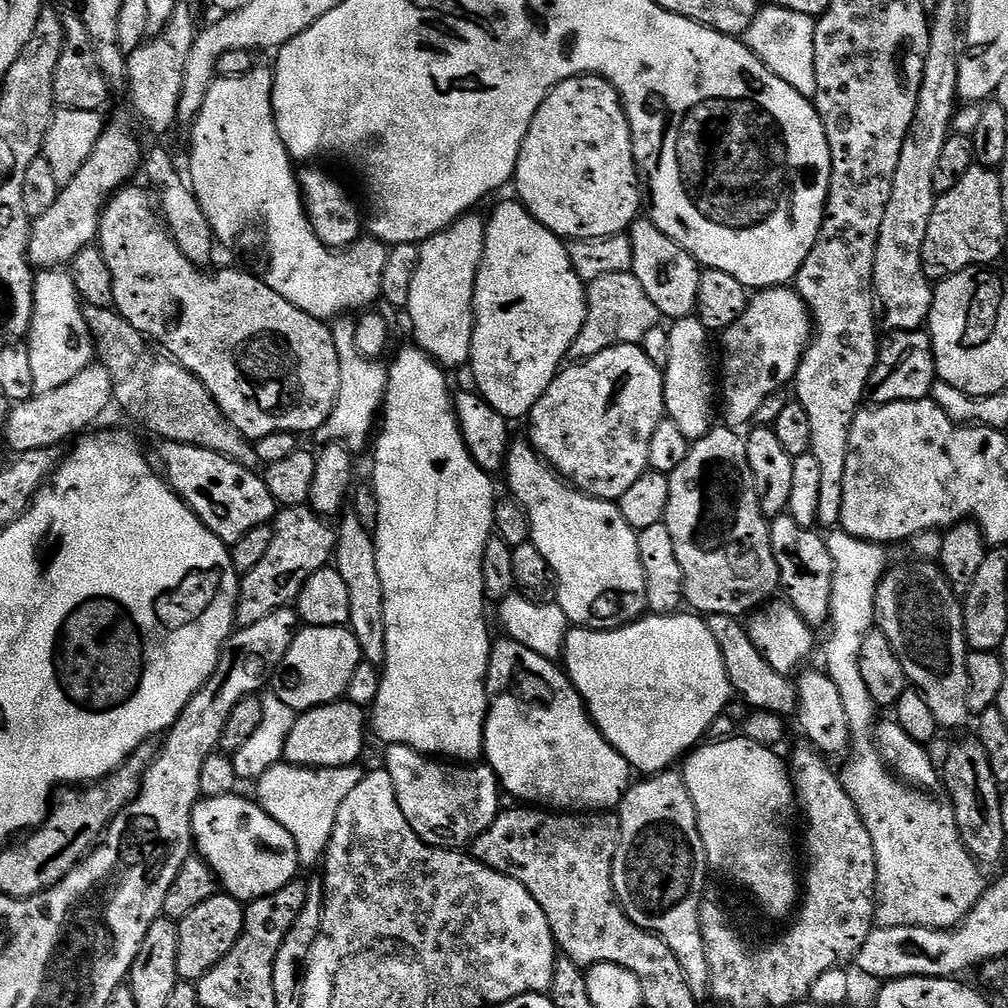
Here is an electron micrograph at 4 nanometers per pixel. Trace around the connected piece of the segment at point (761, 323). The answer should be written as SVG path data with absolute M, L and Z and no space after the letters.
M781 286L757 291L751 297L738 322L722 333L724 340L724 388L722 384L722 404L724 400L724 420L727 427L743 429L743 424L751 425L756 419L758 406L770 394L781 391L780 384L791 385L796 379L796 371L800 365L800 357L808 349L808 341L812 338L812 314L802 302L795 287Z

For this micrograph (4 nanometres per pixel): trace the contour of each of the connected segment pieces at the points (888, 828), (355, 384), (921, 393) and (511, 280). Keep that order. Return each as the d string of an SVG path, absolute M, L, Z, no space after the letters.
M843 530L829 531L826 539L834 562L828 611L832 633L824 652L828 659L826 671L842 693L852 731L848 765L839 773L839 778L874 842L876 924L882 928L926 926L953 929L966 919L982 898L986 879L980 873L983 872L981 865L961 842L954 810L947 799L940 797L939 800L932 796L936 794L905 783L885 763L873 736L878 709L870 698L870 690L866 690L866 682L862 682L862 670L858 670L862 638L873 631L876 624L876 591L890 567L889 549L873 544L871 540L854 538Z
M340 318L331 325L334 346L338 346L342 386L338 390L334 410L324 423L322 436L325 436L325 441L343 444L349 452L359 454L367 444L369 447L370 437L377 427L388 386L388 368L382 366L383 363L379 359L363 356L359 352L358 346L355 345L355 328L356 320L352 318Z
M924 330L892 332L889 337L881 343L880 356L868 379L867 399L876 406L925 399L938 379L932 337Z
M511 199L506 201L505 204L498 205L493 210L492 217L489 215L486 220L488 229L486 230L486 242L484 243L484 257L480 263L480 273L476 279L476 293L472 303L472 311L476 313L476 325L472 331L470 369L472 368L472 376L476 379L478 386L476 388L479 394L484 397L485 402L492 406L498 414L507 418L513 418L513 416L524 418L527 417L532 407L538 402L538 398L542 398L542 394L546 394L546 386L550 386L550 382L554 382L556 373L560 371L562 365L569 359L572 343L578 338L578 334L586 322L588 297L586 295L585 281L580 280L578 274L572 268L567 243L561 237L555 236L550 230L546 230L546 226L539 224L524 209L519 199Z

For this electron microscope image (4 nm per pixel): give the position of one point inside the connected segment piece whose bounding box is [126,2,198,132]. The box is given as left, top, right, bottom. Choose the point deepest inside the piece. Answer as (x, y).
(155, 69)

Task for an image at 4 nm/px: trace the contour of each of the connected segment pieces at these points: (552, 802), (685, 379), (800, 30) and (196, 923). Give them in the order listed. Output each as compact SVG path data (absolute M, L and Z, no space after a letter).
M507 638L498 639L493 643L488 655L488 676L484 679L484 685L488 691L488 717L484 723L484 754L483 759L487 767L494 770L497 780L500 781L501 789L513 796L513 801L523 802L528 806L539 806L545 810L559 810L564 814L608 814L619 809L620 803L624 801L624 795L628 793L630 781L634 776L633 769L628 767L626 758L606 742L606 738L598 730L598 726L592 721L592 715L588 713L588 708L584 705L584 699L578 694L578 690L568 679L568 673L557 661L547 660L542 654L534 654L530 646L522 646L522 642L509 640Z
M695 315L687 316L681 320L675 321L668 328L670 334L670 362L663 368L664 373L664 410L667 419L674 422L674 426L678 426L678 430L682 430L682 434L686 434L686 438L690 442L695 442L708 433L709 428L713 427L712 420L712 403L717 403L718 388L712 385L712 364L708 361L708 339L710 333L708 329L702 326L702 322L697 320Z
M764 6L744 31L742 40L774 75L782 78L782 82L794 86L798 94L812 98L818 90L818 78L814 78L815 29L816 20L806 14L798 14L798 10Z
M217 894L206 898L202 906L197 906L186 918L178 921L178 974L181 980L199 982L204 975L230 950L244 929L245 905L227 894Z

